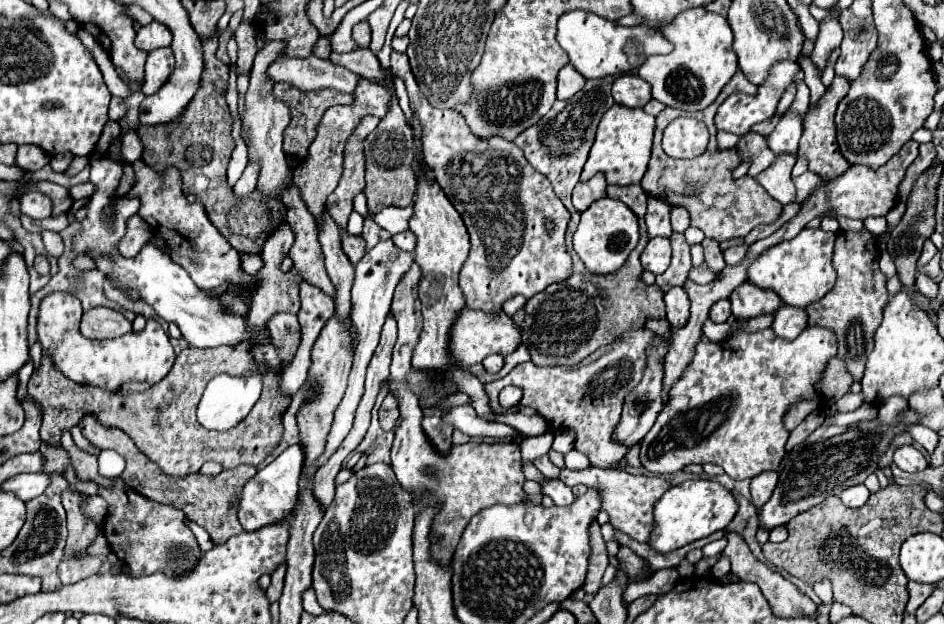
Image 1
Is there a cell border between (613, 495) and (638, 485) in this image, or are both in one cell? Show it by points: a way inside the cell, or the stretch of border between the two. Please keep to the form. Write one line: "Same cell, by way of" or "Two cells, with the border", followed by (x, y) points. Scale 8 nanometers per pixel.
Same cell, by way of (631, 484)

